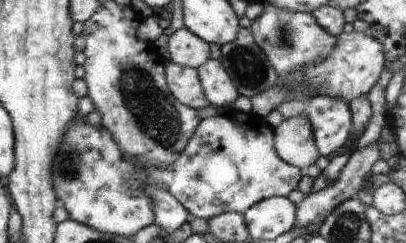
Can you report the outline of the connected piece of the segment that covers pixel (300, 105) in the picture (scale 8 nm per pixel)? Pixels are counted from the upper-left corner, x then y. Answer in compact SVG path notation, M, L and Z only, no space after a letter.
M314 95L302 99L279 103L276 110L285 118L306 117L312 125L314 140L320 156L330 156L342 148L350 136L351 112L346 101Z

